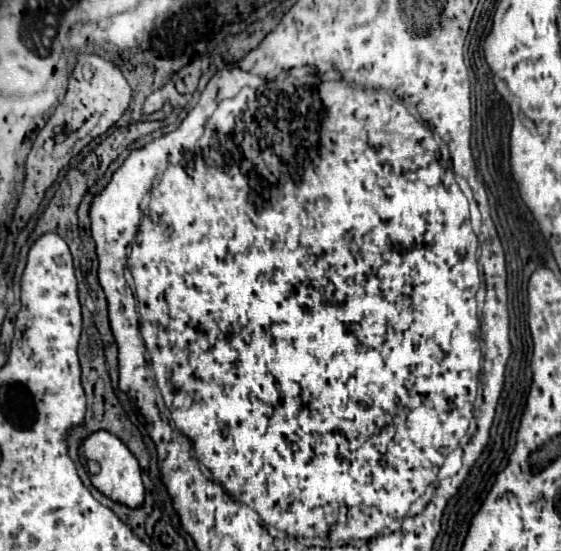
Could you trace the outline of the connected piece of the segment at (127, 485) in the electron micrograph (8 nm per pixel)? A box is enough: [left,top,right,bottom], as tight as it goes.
[80,432,144,508]

